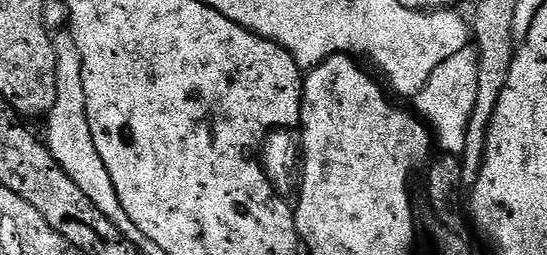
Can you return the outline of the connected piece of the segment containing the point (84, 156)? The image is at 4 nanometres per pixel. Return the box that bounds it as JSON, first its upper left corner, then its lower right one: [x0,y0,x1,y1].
[45,66,137,236]

